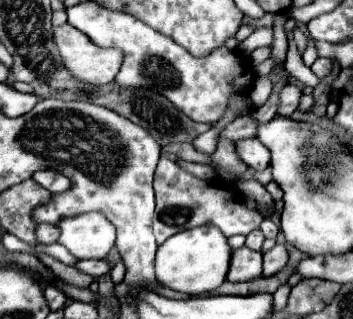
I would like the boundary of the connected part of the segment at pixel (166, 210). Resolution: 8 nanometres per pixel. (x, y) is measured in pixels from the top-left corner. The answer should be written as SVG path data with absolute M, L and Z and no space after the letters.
M166 154L160 156L156 176L154 176L154 190L156 190L156 220L154 220L154 236L156 242L162 244L166 238L182 232L184 228L196 228L212 224L224 232L224 236L234 234L250 234L252 230L260 228L264 220L258 210L250 210L238 190L216 186L204 180L196 180L190 172L184 172L176 162L172 162Z

